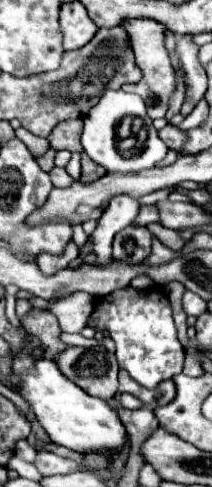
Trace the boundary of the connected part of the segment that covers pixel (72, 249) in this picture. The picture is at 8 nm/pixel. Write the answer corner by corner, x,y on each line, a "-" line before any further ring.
69,242
69,246
65,248
65,254
63,254
63,256
41,254
41,256
37,258
37,266
39,266
39,270
41,270
43,274
51,276
51,274
57,274
57,272
63,270
63,268
69,268
69,264
71,264
77,256
79,256
79,252
77,252
75,242

